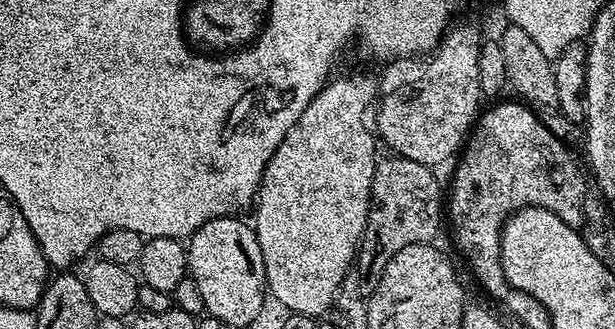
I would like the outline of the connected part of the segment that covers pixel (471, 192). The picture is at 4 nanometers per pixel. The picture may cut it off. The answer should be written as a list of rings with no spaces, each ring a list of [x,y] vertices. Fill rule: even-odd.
[[[512,101],[513,103],[499,103],[494,102],[494,107],[480,112],[479,118],[467,140],[464,144],[463,150],[460,152],[459,158],[456,160],[457,168],[453,171],[453,188],[448,188],[447,201],[449,197],[449,213],[447,209],[447,223],[453,226],[453,243],[461,250],[461,255],[465,258],[465,263],[469,266],[471,274],[477,278],[477,283],[490,295],[495,301],[504,299],[510,289],[507,277],[503,273],[503,261],[501,260],[501,231],[505,227],[505,221],[510,215],[514,215],[516,211],[521,211],[524,207],[542,207],[551,213],[555,213],[555,217],[559,217],[563,221],[567,221],[567,225],[575,228],[580,228],[581,224],[585,221],[585,214],[583,213],[583,205],[585,204],[585,193],[587,184],[585,179],[581,176],[581,167],[573,160],[573,155],[567,148],[561,144],[561,139],[540,119],[538,112],[534,108],[526,105],[521,101]]]

